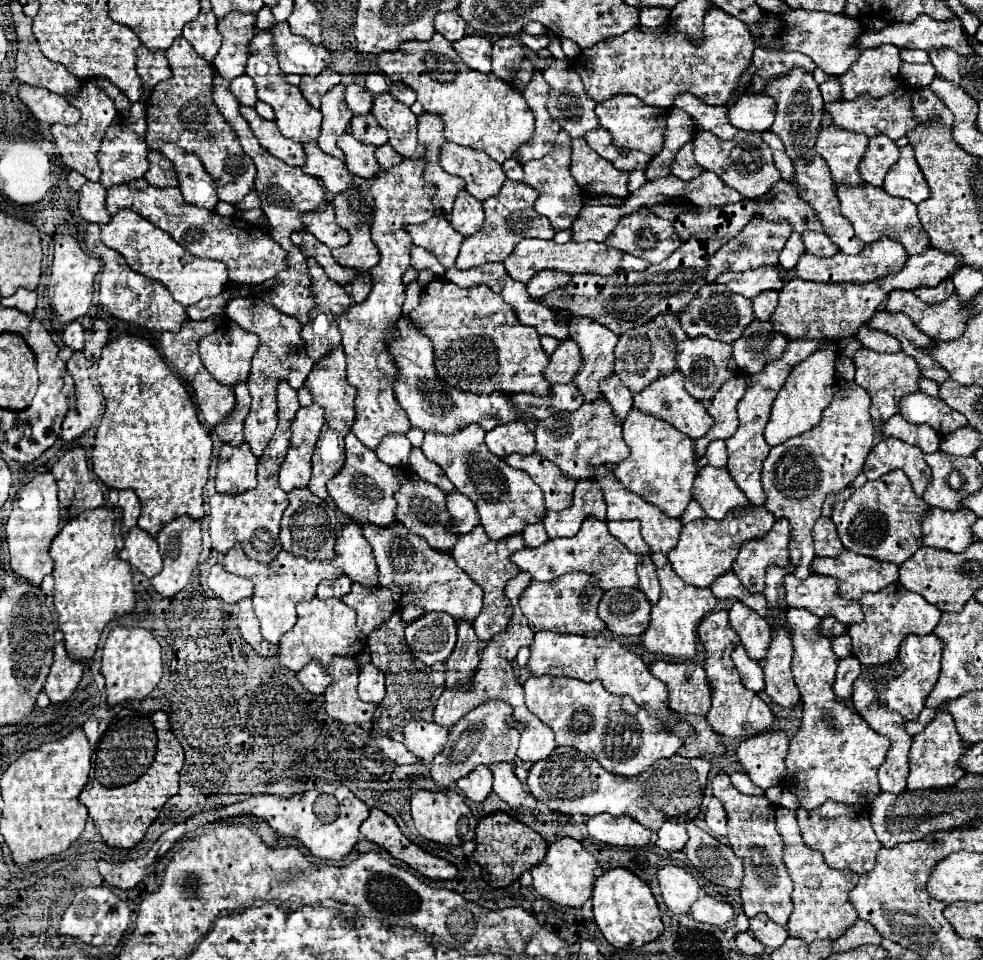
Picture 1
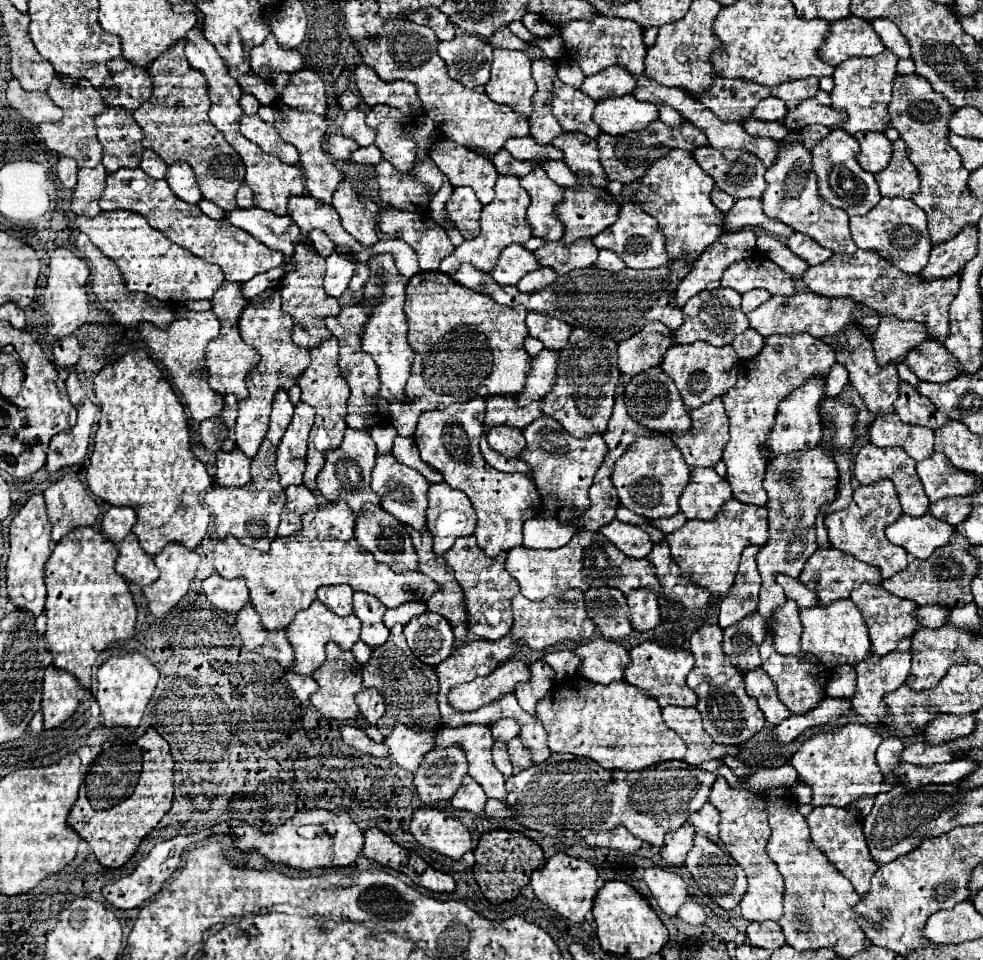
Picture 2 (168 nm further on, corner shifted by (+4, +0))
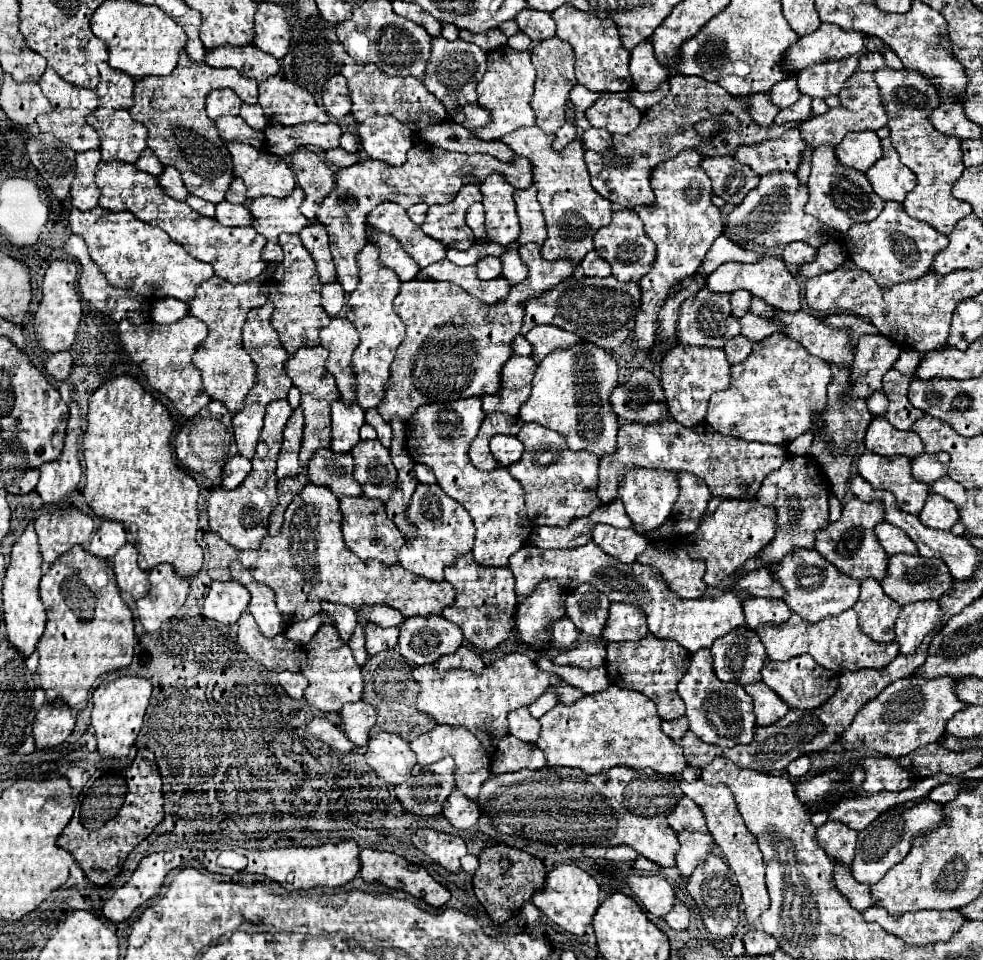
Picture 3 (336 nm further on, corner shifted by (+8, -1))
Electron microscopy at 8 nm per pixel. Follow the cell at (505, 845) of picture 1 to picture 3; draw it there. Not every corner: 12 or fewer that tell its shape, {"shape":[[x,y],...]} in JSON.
{"shape":[[509,846],[485,848],[473,888],[495,924],[545,888],[545,866]]}

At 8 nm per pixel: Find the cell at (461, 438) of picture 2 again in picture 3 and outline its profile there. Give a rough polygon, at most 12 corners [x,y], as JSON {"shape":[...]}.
{"shape":[[481,398],[425,404],[409,456],[473,518],[473,560],[509,566],[531,534],[507,468],[477,470]]}

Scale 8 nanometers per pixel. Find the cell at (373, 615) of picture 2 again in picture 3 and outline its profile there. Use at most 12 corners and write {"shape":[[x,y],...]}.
{"shape":[[365,628],[369,656],[397,646],[399,628]]}

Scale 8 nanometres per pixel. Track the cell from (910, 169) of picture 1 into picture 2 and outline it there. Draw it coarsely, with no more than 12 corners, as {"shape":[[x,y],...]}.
{"shape":[[905,141],[893,143],[889,165],[875,175],[883,197],[913,199],[919,173]]}

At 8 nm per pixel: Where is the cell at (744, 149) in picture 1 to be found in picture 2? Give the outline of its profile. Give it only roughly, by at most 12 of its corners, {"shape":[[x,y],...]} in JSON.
{"shape":[[745,149],[693,151],[733,199],[761,197],[765,165]]}

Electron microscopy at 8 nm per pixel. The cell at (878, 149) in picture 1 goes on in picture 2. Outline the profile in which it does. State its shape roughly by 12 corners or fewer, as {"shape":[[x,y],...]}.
{"shape":[[857,133],[857,161],[879,173],[889,165],[893,143],[885,133]]}

